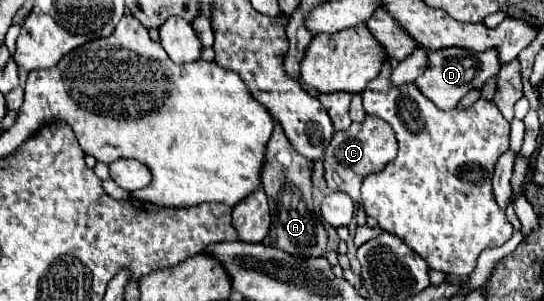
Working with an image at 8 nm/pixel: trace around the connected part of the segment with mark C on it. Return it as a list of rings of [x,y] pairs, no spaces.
[[[366,115],[362,123],[352,123],[346,131],[336,131],[328,149],[324,151],[326,183],[332,191],[346,191],[356,203],[360,201],[360,183],[366,175],[382,171],[398,153],[396,137],[388,123],[378,117]]]

